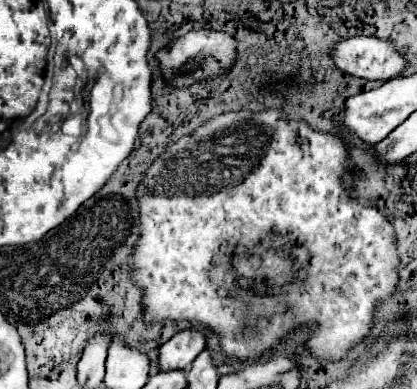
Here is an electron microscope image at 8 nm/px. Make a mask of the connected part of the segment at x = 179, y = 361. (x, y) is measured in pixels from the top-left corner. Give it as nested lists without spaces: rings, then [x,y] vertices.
[[[194,329],[176,333],[160,347],[160,371],[184,369],[206,349],[206,337]]]

